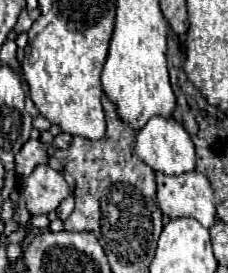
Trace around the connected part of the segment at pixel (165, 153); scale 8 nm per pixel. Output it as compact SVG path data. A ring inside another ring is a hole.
M164 116L150 118L146 122L146 126L136 132L134 152L152 170L158 170L158 172L164 172L164 174L184 174L184 172L190 172L190 170L194 170L194 162L196 162L194 144L192 144L188 132L184 130L184 126L178 124L174 118L164 118Z

